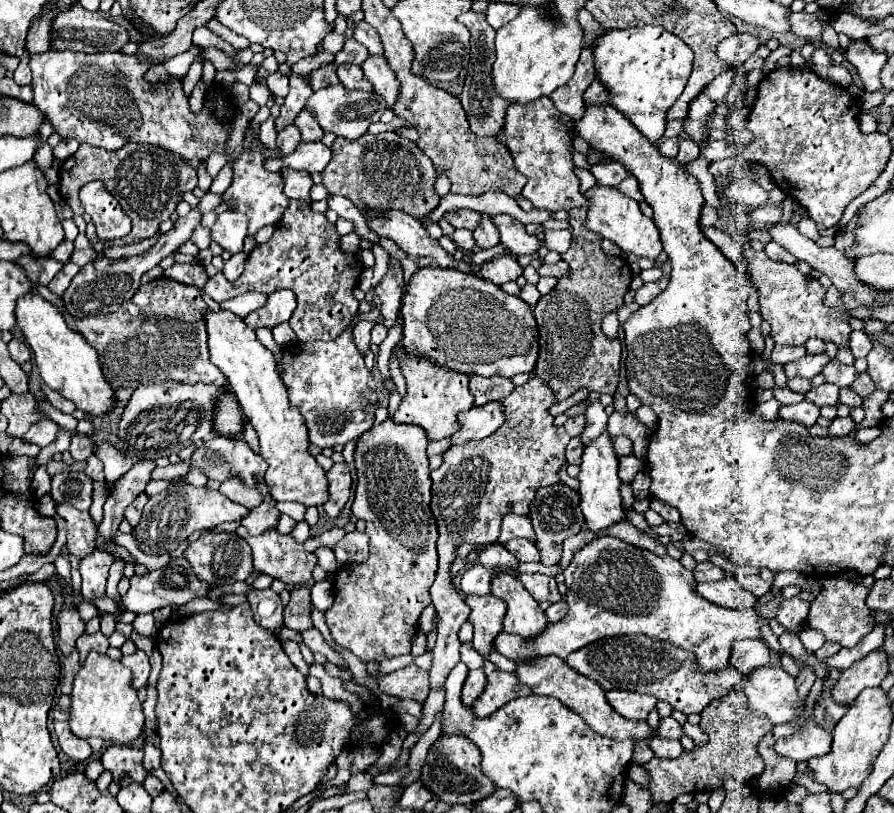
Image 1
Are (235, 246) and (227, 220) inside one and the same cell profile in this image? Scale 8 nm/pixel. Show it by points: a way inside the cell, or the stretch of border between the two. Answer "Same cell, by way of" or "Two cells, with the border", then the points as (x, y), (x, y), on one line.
Same cell, by way of (231, 233)

